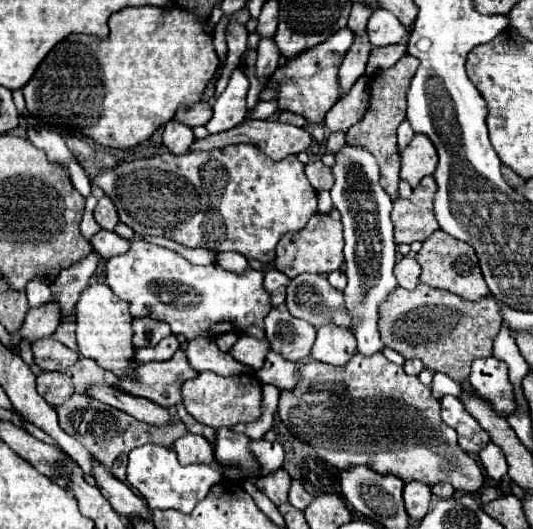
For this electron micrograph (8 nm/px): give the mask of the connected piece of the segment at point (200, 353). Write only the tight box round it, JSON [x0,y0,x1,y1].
[186,335,250,375]

